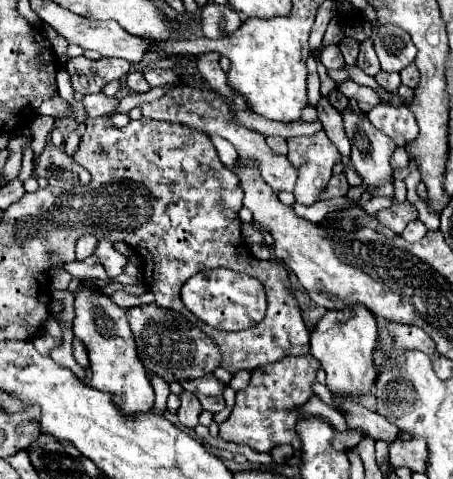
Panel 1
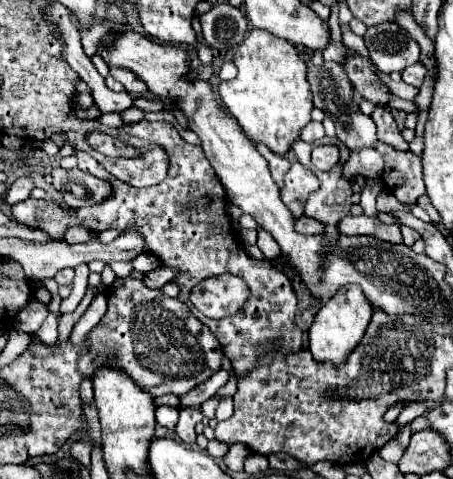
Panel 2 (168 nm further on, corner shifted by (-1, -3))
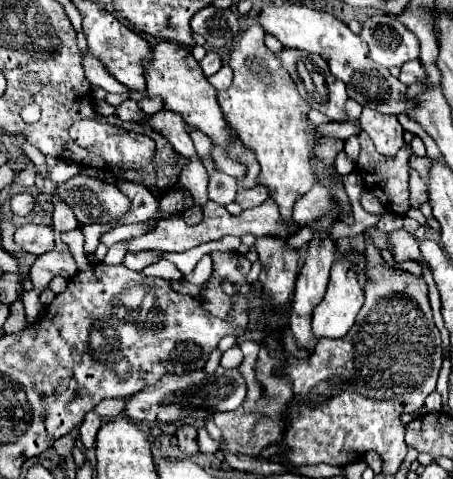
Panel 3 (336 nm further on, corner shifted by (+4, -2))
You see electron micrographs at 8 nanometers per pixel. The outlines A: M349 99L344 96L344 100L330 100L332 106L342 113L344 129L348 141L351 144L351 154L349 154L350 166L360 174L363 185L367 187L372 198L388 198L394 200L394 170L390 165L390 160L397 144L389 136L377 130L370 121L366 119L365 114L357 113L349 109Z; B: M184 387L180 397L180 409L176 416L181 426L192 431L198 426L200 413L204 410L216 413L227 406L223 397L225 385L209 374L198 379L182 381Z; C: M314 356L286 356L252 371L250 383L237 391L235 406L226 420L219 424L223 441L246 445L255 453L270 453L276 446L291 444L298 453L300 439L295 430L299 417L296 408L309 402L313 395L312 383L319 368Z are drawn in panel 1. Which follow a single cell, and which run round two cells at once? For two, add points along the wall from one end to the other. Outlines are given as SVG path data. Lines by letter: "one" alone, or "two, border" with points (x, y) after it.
A: one
B: two, border (184, 389), (191, 391), (195, 395), (203, 409)
C: one

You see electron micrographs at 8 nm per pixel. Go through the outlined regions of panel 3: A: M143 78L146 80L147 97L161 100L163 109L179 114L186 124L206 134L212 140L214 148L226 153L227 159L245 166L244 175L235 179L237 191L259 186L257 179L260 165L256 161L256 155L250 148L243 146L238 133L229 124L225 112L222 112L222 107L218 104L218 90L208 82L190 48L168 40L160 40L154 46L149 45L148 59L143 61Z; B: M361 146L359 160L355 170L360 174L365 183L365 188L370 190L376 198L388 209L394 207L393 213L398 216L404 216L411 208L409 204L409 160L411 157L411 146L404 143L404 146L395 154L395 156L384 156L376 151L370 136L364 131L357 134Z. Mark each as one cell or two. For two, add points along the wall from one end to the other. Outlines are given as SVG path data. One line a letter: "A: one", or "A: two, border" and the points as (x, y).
A: one
B: one

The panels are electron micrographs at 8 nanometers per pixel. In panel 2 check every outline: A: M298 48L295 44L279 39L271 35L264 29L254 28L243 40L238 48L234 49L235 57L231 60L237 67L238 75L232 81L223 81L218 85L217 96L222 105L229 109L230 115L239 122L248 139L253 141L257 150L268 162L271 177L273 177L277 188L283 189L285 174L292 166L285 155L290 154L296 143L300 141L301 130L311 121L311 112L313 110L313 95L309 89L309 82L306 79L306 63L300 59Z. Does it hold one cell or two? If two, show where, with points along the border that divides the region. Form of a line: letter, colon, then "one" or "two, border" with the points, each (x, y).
A: two, border (255, 144), (263, 144), (279, 156), (285, 157)

